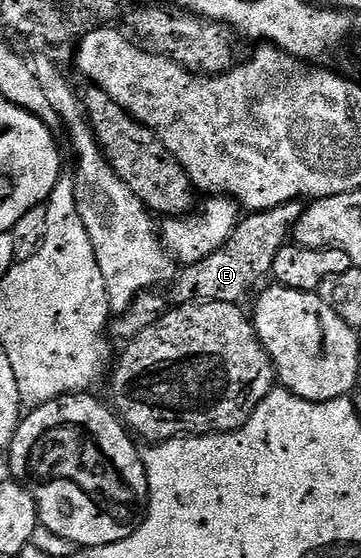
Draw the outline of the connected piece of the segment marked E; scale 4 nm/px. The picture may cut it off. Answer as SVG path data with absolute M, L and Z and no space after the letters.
M298 201L295 203L284 203L275 209L266 211L254 211L246 214L241 222L237 224L235 233L229 238L228 243L220 251L211 253L207 258L201 260L192 269L185 272L181 277L176 278L172 284L173 303L180 305L182 303L191 303L198 299L207 303L235 303L240 304L241 298L260 281L264 275L268 276L275 265L275 259L279 257L279 251L290 242L293 234L293 228L296 227L299 217L304 213L306 204Z

